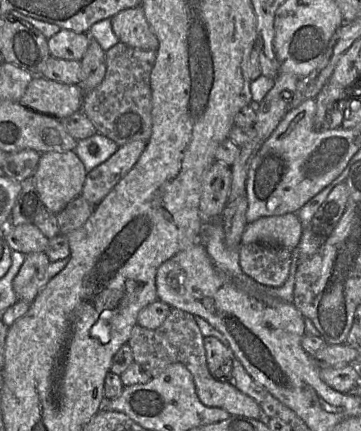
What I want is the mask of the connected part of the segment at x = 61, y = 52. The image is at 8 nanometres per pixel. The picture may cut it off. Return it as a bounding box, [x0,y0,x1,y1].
[48,29,89,62]

